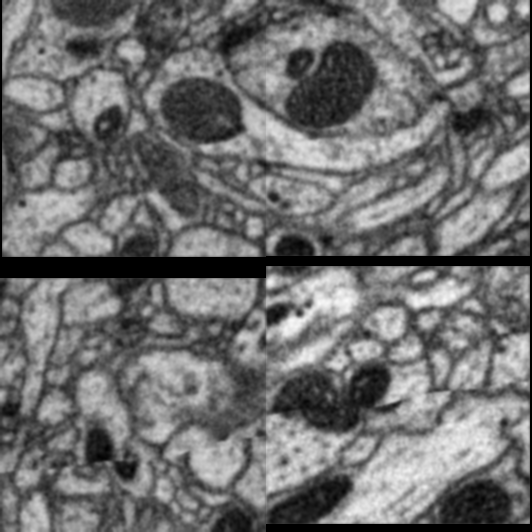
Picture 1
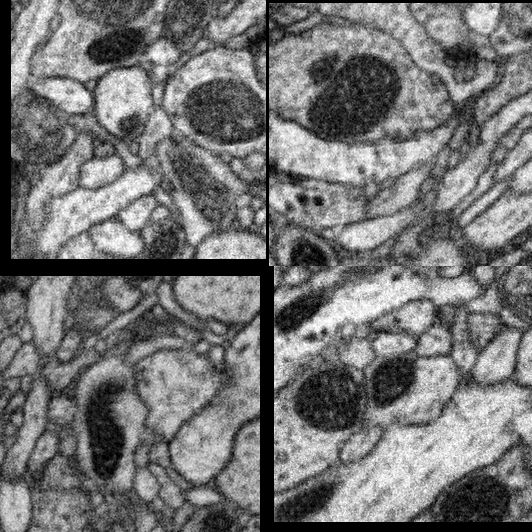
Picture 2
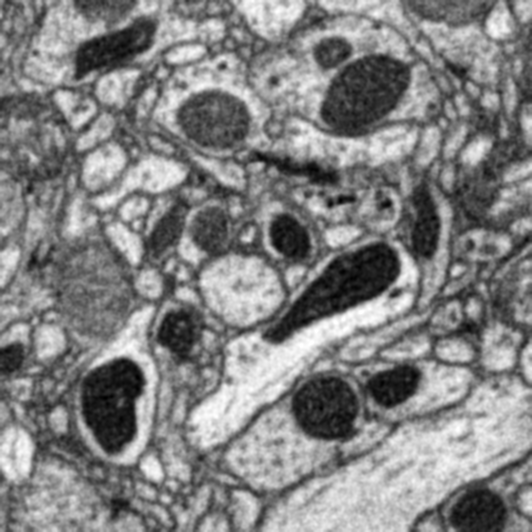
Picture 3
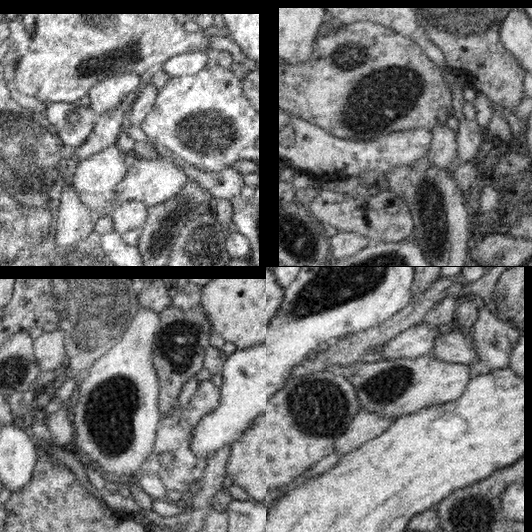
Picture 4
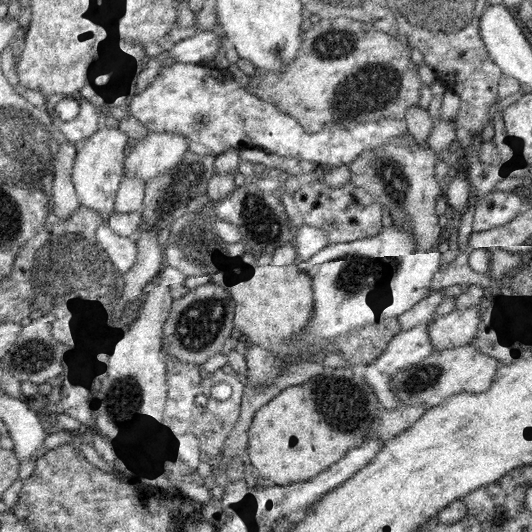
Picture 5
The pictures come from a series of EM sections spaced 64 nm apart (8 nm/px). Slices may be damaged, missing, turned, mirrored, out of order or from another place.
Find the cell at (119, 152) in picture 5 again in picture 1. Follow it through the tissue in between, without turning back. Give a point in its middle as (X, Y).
(70, 173)

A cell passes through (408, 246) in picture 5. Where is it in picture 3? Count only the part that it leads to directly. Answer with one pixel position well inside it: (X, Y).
(374, 282)

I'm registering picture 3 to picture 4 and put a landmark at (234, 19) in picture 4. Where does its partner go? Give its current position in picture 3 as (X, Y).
(241, 6)

